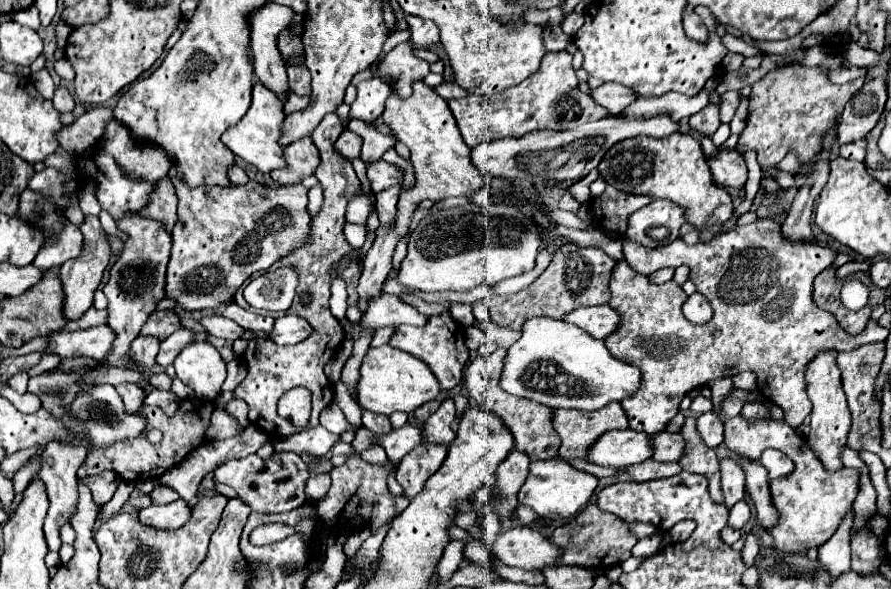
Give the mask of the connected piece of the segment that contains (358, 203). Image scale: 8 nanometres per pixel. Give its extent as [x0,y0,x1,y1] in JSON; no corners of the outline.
[347,191,371,225]

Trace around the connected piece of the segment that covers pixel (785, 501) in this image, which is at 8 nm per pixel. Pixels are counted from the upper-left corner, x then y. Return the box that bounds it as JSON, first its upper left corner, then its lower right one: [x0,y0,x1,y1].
[723,415,859,553]

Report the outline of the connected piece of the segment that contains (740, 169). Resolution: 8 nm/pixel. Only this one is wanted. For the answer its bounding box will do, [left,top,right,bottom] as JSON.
[707,149,747,191]

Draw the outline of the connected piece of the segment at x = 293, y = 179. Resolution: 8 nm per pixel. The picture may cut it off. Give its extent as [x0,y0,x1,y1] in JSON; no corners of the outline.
[271,137,319,185]

